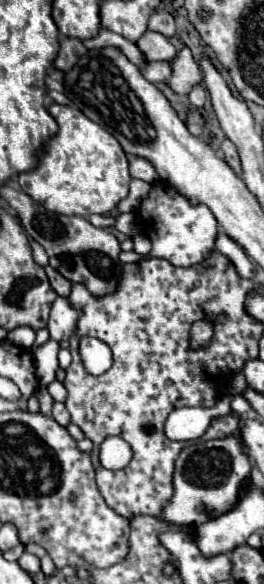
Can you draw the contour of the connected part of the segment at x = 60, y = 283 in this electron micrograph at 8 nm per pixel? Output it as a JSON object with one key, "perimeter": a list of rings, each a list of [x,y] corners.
{"perimeter":[[[48,264],[48,266],[44,266],[44,268],[46,268],[48,280],[50,280],[52,288],[56,290],[56,294],[58,294],[58,296],[68,296],[68,294],[70,294],[70,288],[72,288],[72,282],[70,282],[70,280],[66,280],[60,272],[56,272],[50,264]]]}

